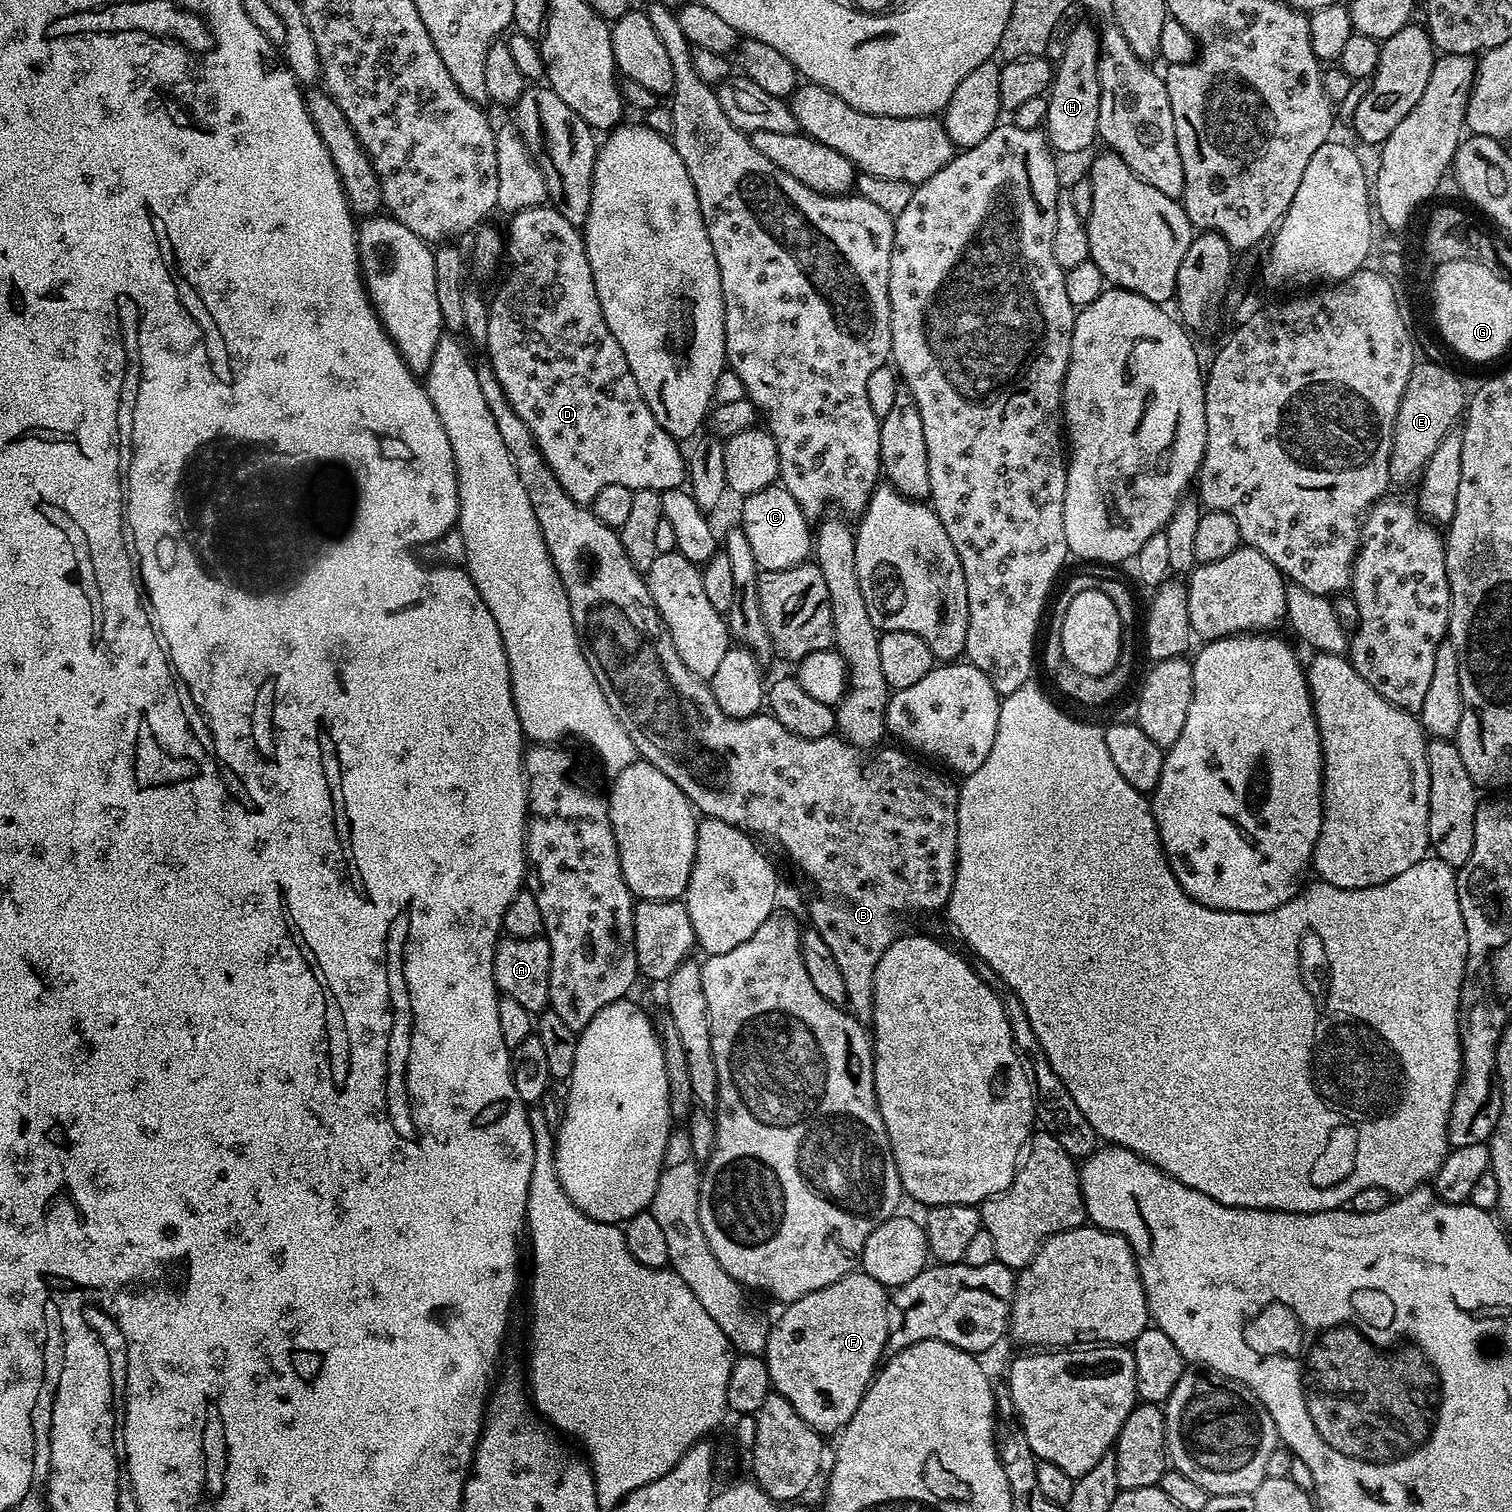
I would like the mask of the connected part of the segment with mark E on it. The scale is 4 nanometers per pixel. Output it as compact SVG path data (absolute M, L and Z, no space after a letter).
M1417 363L1406 382L1394 422L1389 481L1393 485L1419 481L1420 473L1424 471L1426 462L1430 462L1434 450L1438 450L1442 438L1446 438L1450 429L1457 427L1465 412L1466 392L1464 396L1463 382L1440 364Z

